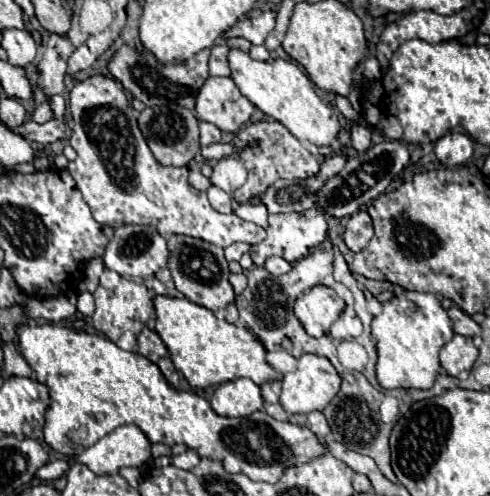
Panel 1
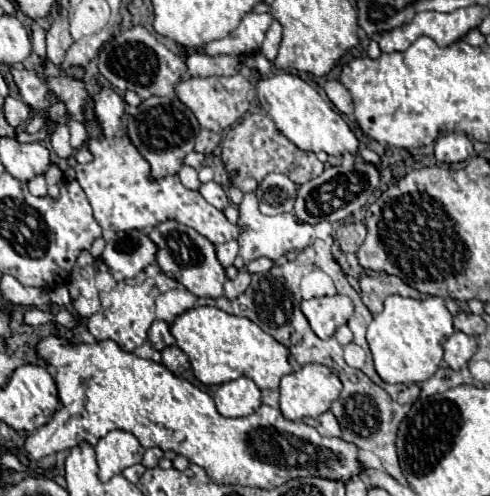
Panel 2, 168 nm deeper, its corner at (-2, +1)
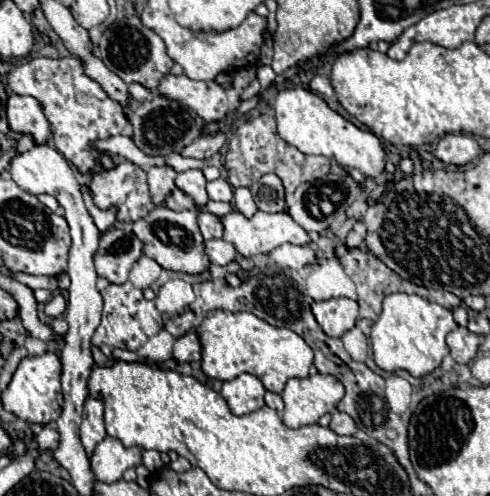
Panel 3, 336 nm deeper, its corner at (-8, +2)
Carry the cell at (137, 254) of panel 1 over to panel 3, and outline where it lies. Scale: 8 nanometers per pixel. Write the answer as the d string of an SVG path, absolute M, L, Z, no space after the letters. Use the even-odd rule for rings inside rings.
M112 228L102 234L100 246L94 254L96 274L108 278L112 284L122 284L128 280L128 272L140 256L142 242L130 230Z

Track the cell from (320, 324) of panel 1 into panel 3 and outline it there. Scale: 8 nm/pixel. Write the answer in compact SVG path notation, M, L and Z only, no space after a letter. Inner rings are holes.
M332 298L324 302L314 302L312 312L330 338L340 338L344 332L352 330L358 320L358 302L350 298Z

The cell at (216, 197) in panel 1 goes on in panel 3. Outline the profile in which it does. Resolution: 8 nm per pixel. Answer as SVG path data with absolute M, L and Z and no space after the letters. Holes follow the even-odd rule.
M218 178L214 182L208 182L206 184L206 192L208 192L210 200L216 200L216 202L232 202L234 200L232 186L224 178Z

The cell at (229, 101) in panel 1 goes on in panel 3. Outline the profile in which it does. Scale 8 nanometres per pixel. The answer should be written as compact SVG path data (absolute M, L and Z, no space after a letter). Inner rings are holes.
M242 68L242 70L236 70L234 78L232 78L232 86L230 88L222 88L218 86L214 80L210 82L196 82L196 80L190 80L188 76L174 76L174 74L166 74L162 80L160 80L160 94L164 94L166 98L172 98L176 102L184 102L184 106L192 108L198 112L198 116L204 120L204 122L216 122L216 120L222 120L226 114L234 112L240 104L240 92L256 78L256 70L254 68Z

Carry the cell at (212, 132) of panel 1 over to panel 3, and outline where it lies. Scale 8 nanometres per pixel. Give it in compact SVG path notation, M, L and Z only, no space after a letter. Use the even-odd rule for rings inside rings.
M218 132L218 134L208 134L208 136L198 138L198 140L192 142L190 146L186 146L180 154L186 156L186 158L208 160L208 158L212 158L212 156L222 148L224 142L226 142L226 134L222 134L222 132Z

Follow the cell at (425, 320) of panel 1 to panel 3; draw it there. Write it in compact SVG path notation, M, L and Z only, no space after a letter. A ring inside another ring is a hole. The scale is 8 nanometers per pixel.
M388 294L382 302L382 312L372 324L372 352L374 362L386 370L406 370L412 376L426 376L434 372L442 358L450 352L446 346L446 334L456 330L458 324L452 318L452 312L440 304L428 302L420 296L410 294Z

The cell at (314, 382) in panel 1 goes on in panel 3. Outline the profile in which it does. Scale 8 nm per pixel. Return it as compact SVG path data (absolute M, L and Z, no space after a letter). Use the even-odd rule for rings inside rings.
M310 374L308 378L288 380L284 400L284 424L288 428L300 428L316 424L320 416L336 412L338 402L344 396L344 386L338 378L328 374Z

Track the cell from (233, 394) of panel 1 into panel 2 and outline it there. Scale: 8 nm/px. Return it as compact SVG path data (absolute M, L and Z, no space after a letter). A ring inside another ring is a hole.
M240 377L220 385L214 395L214 401L218 413L224 417L246 417L258 411L258 407L262 405L260 389L248 377Z

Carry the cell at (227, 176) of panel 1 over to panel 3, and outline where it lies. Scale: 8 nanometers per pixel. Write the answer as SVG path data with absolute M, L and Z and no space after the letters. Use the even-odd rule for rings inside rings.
M236 188L236 190L234 190L234 204L236 204L236 208L238 208L246 218L252 218L252 216L256 214L256 210L258 210L248 188Z

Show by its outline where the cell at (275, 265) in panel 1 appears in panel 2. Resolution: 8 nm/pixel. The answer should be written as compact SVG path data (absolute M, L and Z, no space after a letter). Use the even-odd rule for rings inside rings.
M260 257L260 259L252 261L252 263L248 263L248 265L246 265L246 269L248 269L250 273L266 273L266 271L270 271L270 267L272 267L272 265L274 265L274 261L272 261L272 259Z

